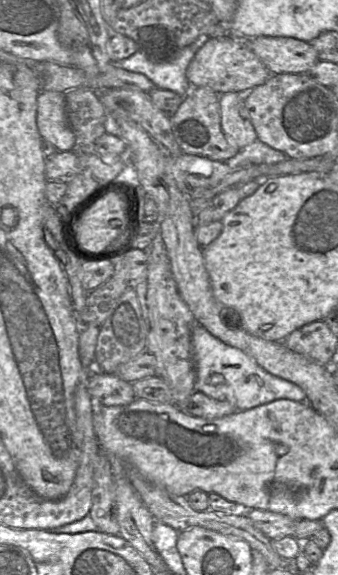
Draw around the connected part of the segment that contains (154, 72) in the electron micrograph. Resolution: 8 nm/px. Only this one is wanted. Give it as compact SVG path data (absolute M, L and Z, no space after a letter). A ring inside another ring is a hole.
M199 37L194 43L175 53L166 62L152 61L138 49L128 58L115 64L127 71L145 75L153 82L155 88L187 95L192 88L186 77L187 67L207 39L208 37Z

